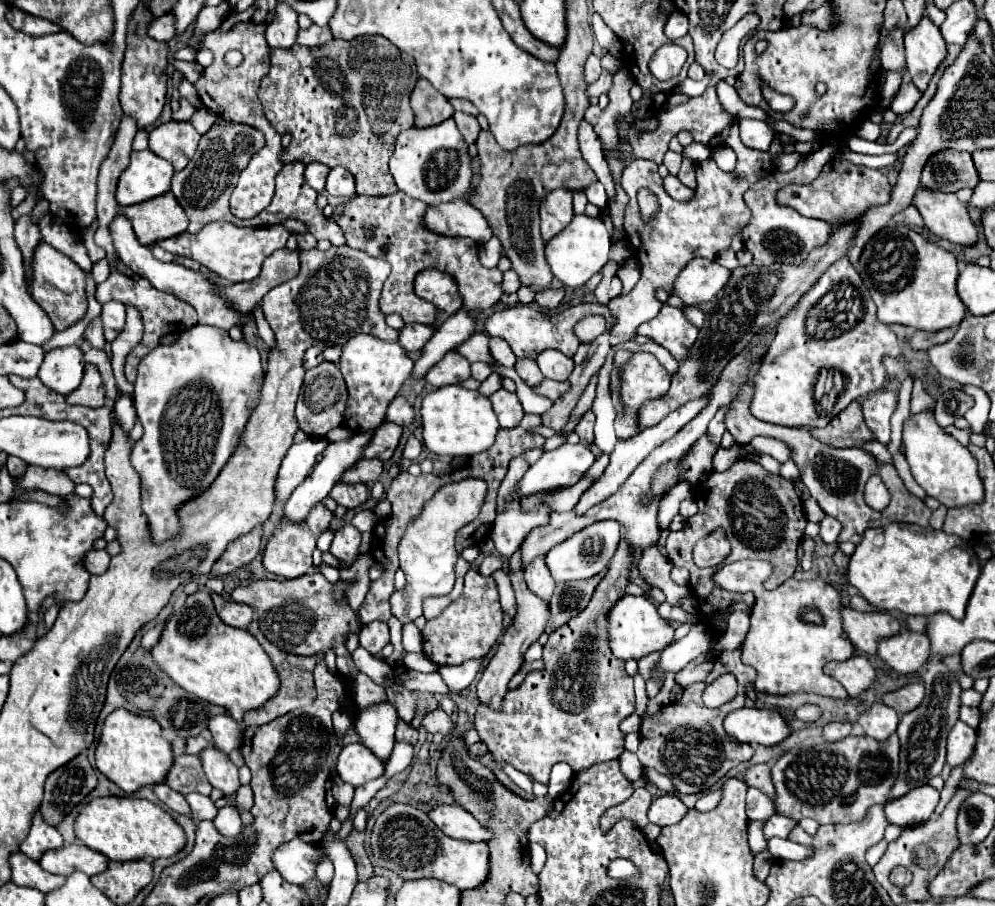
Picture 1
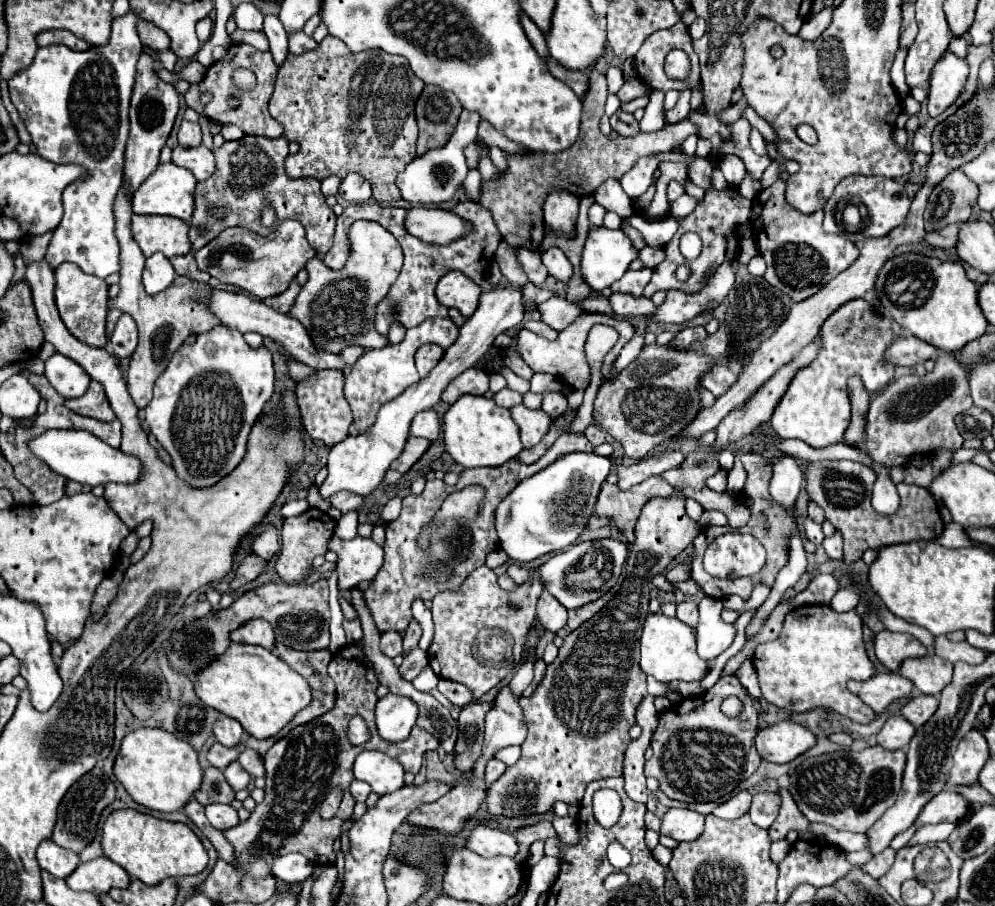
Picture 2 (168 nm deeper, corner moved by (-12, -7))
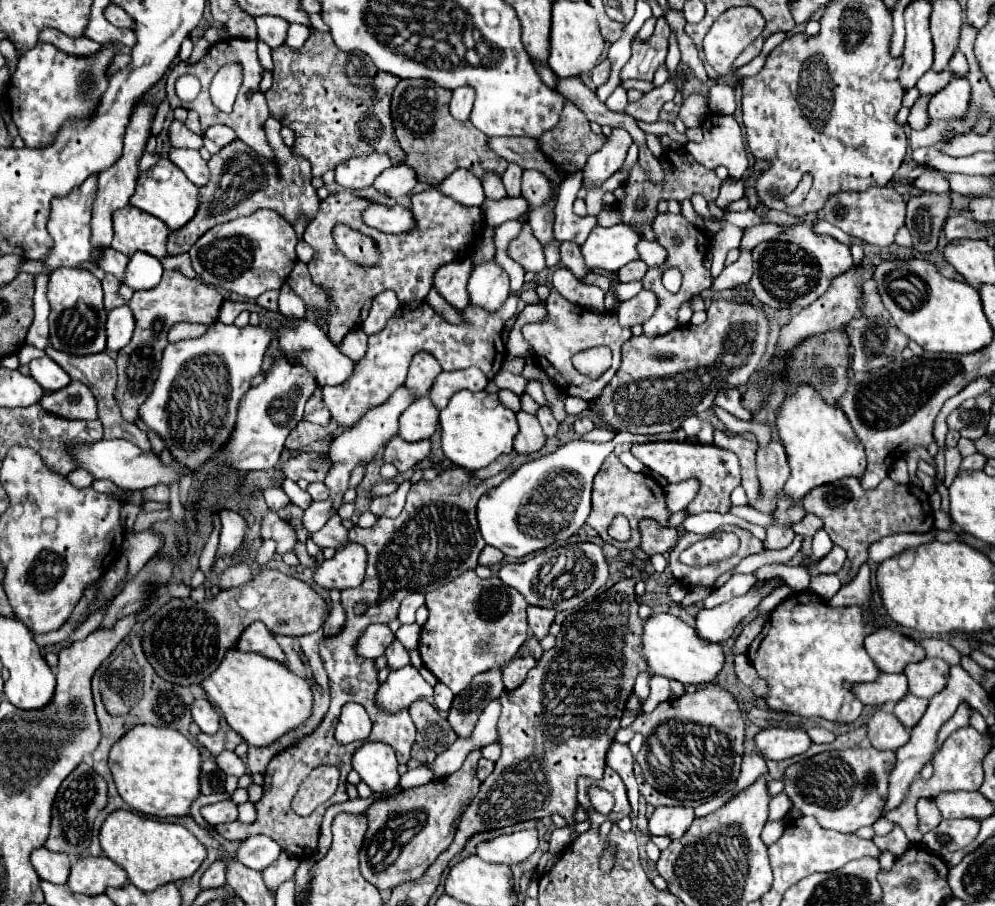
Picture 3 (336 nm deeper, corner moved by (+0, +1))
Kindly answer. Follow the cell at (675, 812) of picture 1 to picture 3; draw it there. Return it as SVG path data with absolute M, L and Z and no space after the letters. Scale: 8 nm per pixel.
M656 807L648 819L652 835L666 835L670 839L680 839L694 821L692 807Z

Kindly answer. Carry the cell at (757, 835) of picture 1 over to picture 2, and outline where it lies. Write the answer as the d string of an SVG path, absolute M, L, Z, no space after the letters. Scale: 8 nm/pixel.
M778 789L782 805L780 805L780 813L774 821L774 825L768 829L768 837L770 841L780 841L786 837L788 831L798 831L800 837L808 837L808 829L810 829L810 821L798 811L796 803L792 801L792 795L786 789Z

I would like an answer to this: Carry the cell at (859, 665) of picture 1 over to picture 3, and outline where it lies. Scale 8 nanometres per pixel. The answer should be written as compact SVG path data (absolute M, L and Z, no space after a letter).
M880 673L872 683L860 683L852 689L864 705L884 705L888 701L898 703L908 693L908 681L902 673Z

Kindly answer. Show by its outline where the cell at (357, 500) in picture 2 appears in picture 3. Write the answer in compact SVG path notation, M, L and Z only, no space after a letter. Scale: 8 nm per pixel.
M310 483L306 489L314 501L324 501L328 499L328 487L324 483Z

